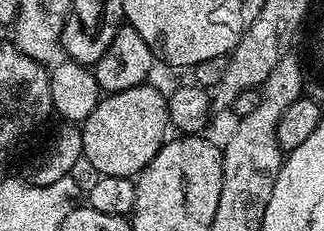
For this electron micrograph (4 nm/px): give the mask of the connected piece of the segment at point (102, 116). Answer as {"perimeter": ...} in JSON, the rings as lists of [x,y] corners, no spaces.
{"perimeter":[[[151,83],[134,86],[128,90],[122,90],[105,95],[99,99],[96,109],[81,123],[82,155],[85,163],[89,163],[97,175],[110,177],[137,177],[146,168],[148,162],[155,157],[165,143],[169,127],[167,114],[167,102],[164,92],[152,87]]]}

